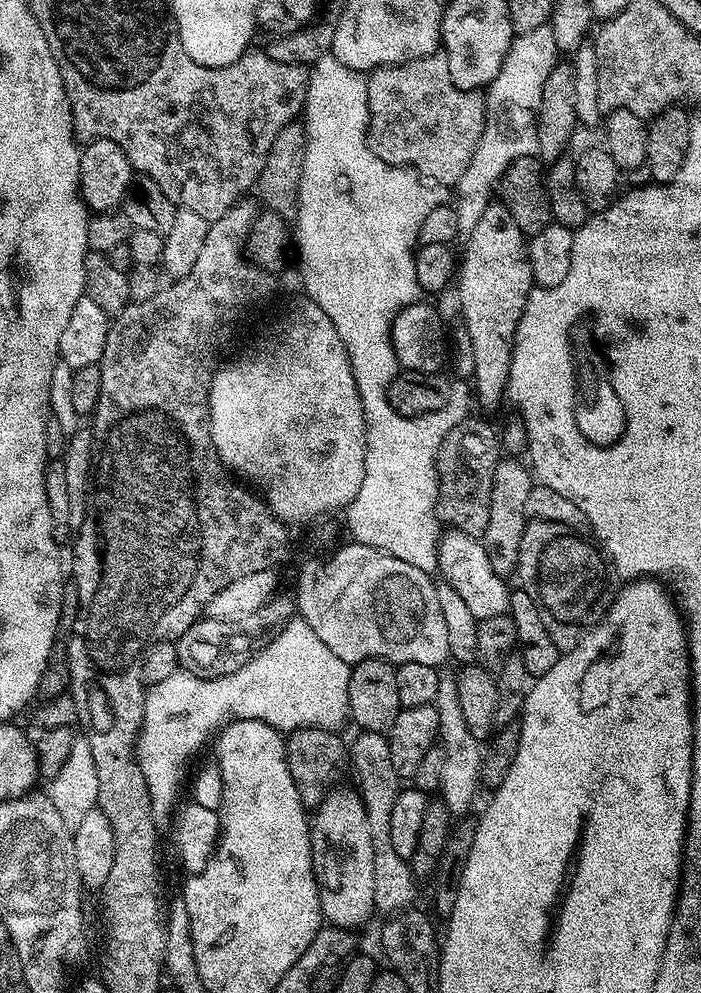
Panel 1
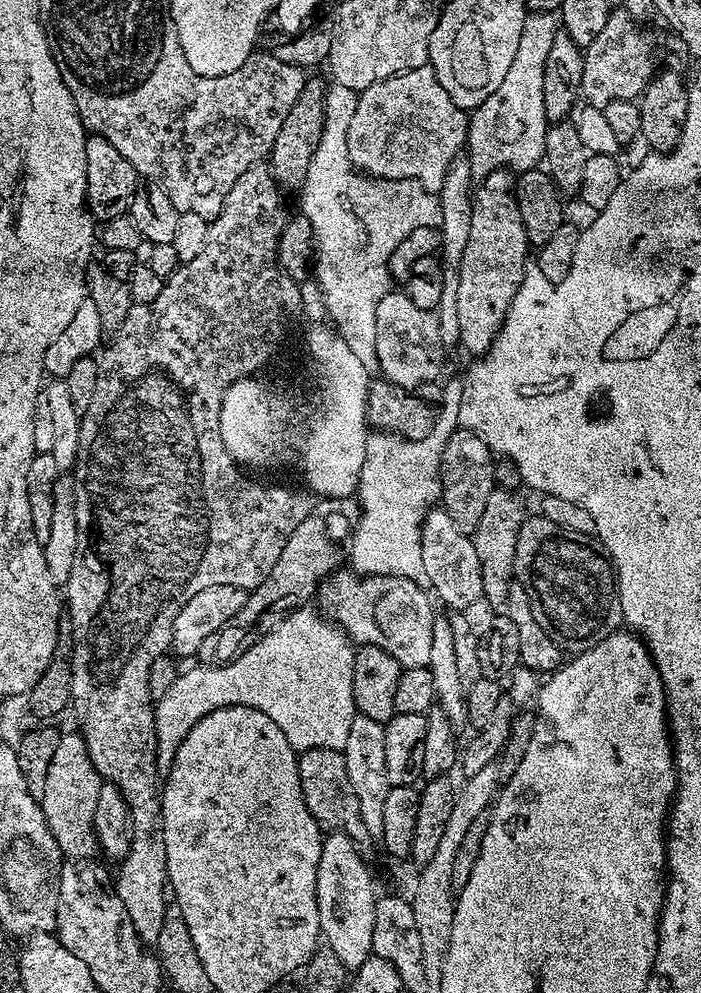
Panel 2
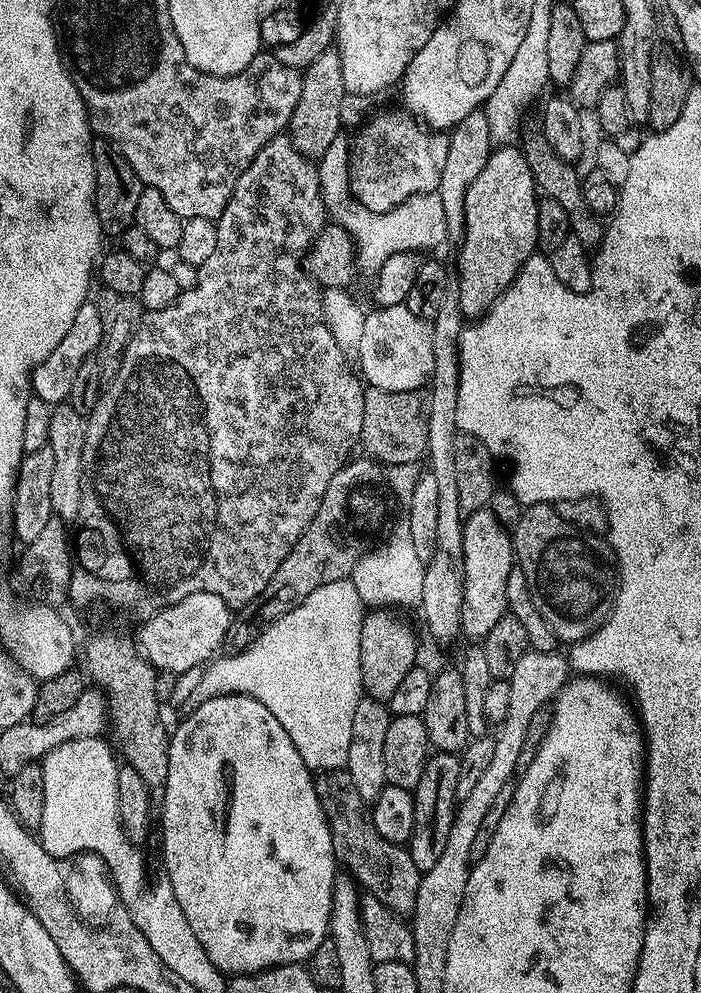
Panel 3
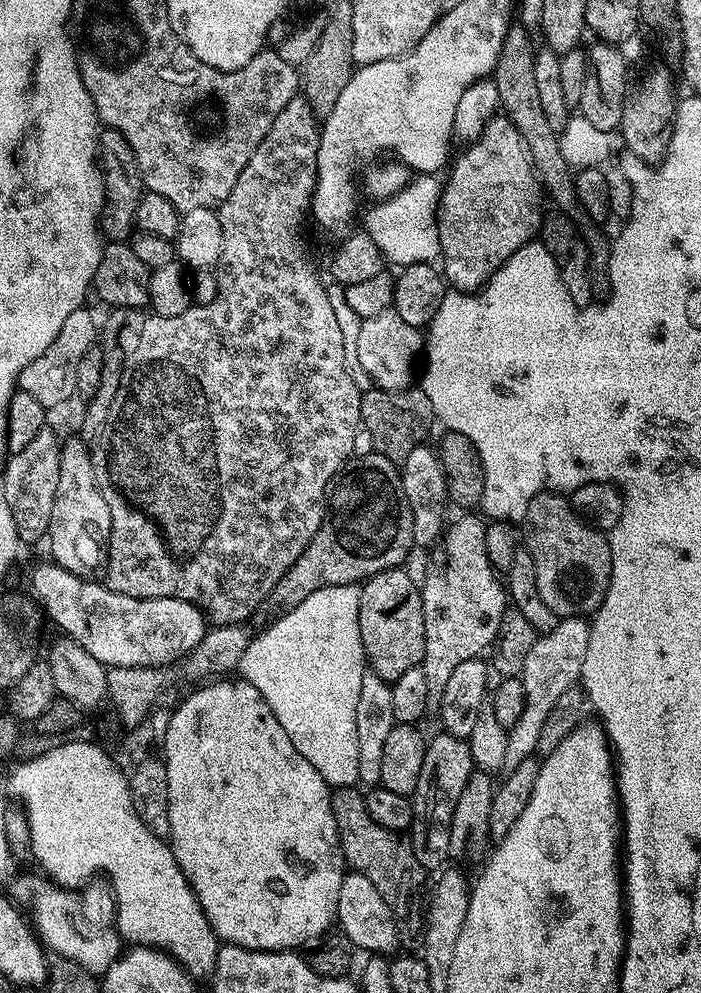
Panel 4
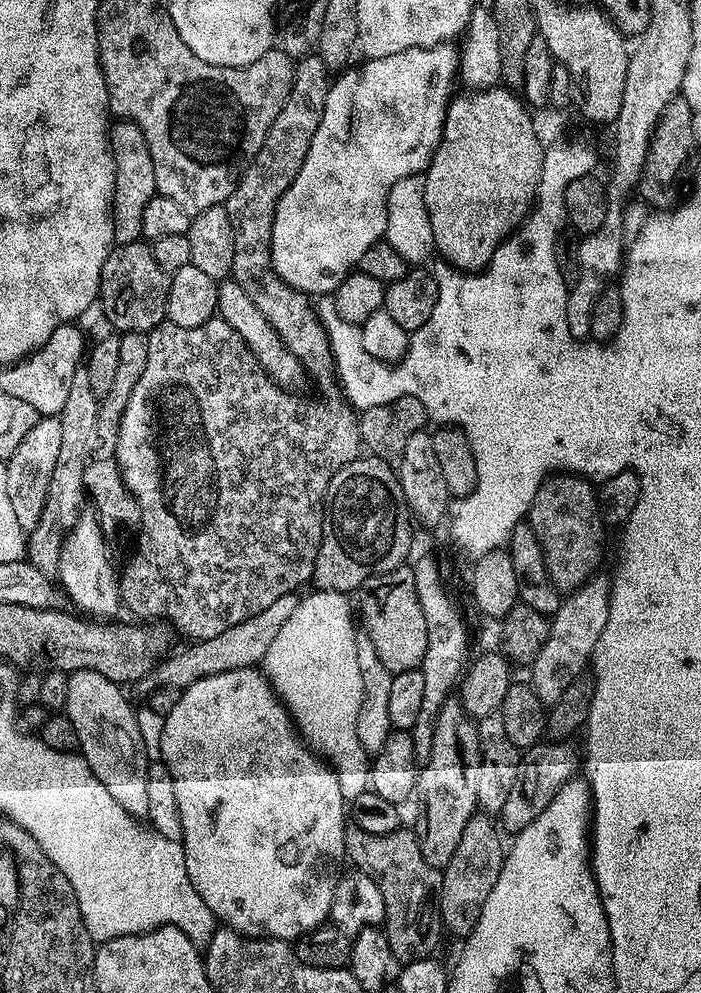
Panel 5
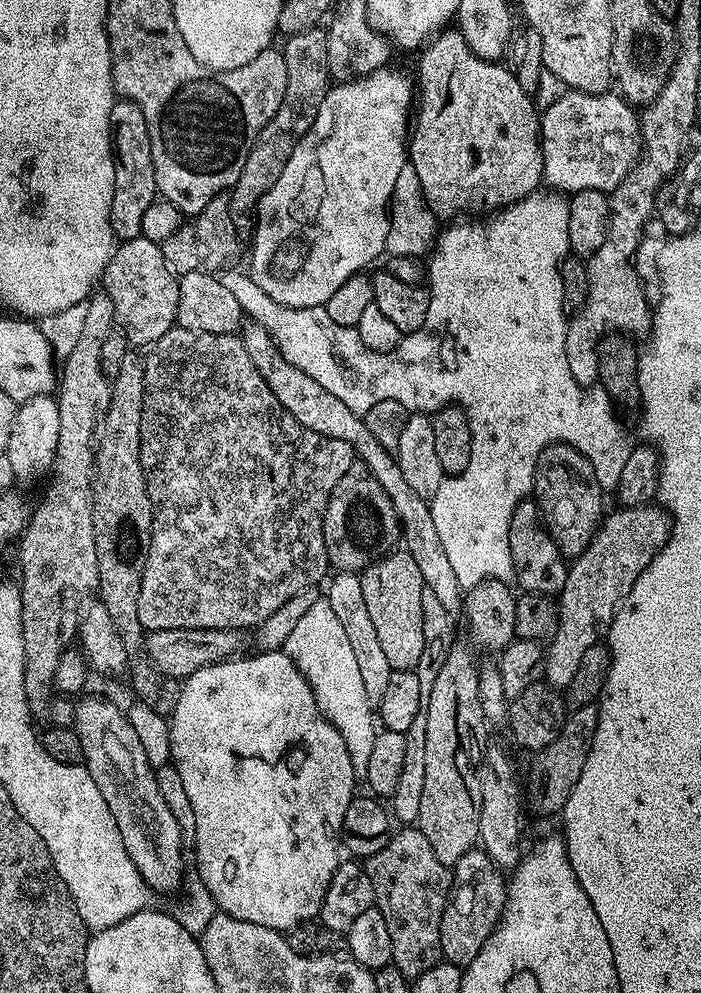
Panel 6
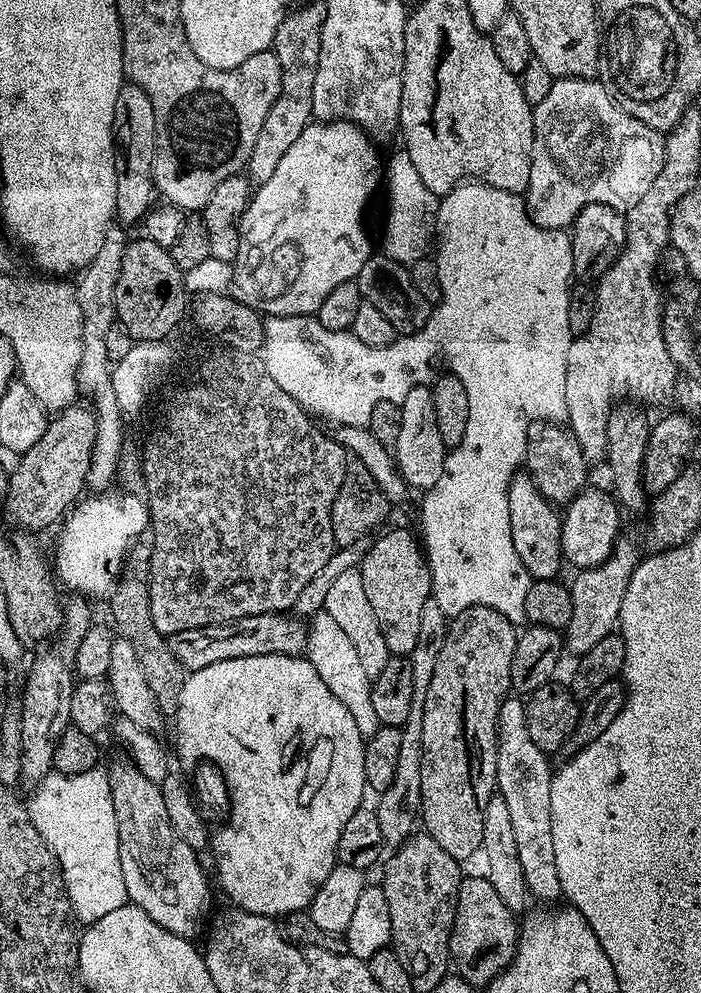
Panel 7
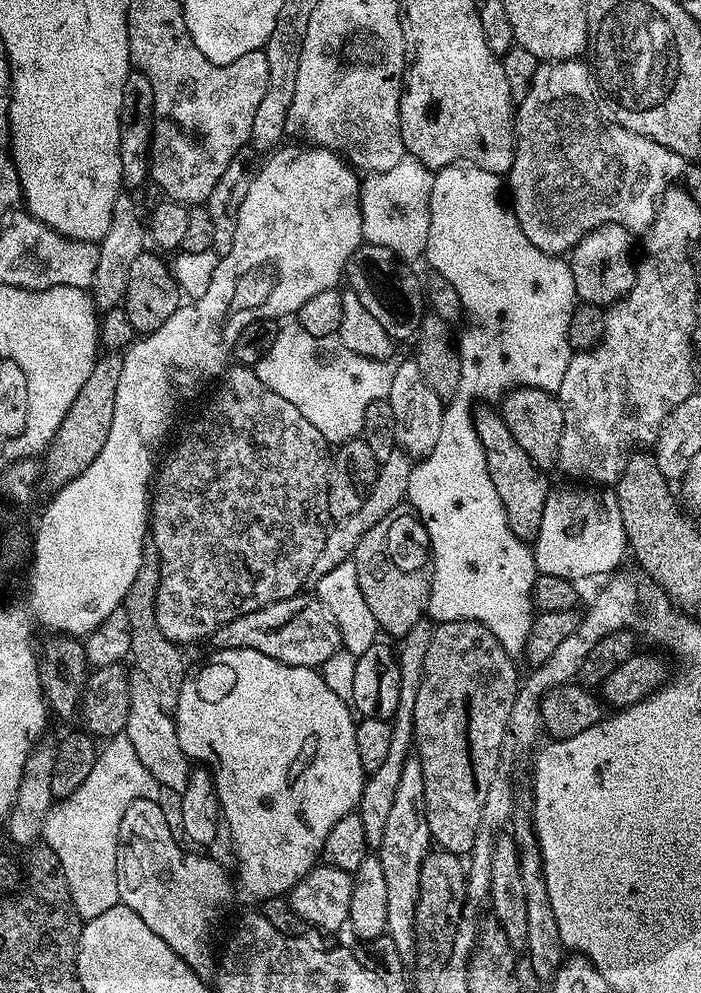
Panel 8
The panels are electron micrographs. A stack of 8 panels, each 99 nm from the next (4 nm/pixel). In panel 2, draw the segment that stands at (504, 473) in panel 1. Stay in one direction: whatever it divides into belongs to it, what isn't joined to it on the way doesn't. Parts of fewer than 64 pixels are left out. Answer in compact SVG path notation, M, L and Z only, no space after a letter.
M501 486L493 490L490 498L486 498L482 522L478 522L475 532L471 533L474 550L482 566L482 586L487 603L503 605L514 583L514 550L518 546L518 530L522 530L522 522L526 518L524 504L516 496L515 491L508 491Z

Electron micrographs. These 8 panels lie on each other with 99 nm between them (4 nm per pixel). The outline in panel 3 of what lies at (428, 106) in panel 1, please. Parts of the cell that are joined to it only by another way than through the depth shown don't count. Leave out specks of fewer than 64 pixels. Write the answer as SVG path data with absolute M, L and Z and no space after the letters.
M380 112L377 116L370 117L361 126L360 133L350 140L348 186L356 201L371 212L389 212L391 208L406 202L408 197L437 191L439 186L442 166L445 165L448 136L443 131L432 131L421 126L411 115L400 112Z

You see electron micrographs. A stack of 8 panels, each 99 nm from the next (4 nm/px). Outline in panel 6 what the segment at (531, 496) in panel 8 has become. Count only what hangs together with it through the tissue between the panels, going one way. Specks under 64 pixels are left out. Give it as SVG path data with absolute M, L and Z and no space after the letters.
M525 498L518 502L518 506L514 506L506 550L512 559L515 583L520 583L525 593L533 592L539 596L559 597L562 586L566 586L568 564L558 550L554 538L550 538L548 527L540 517L540 508L536 505L535 499Z

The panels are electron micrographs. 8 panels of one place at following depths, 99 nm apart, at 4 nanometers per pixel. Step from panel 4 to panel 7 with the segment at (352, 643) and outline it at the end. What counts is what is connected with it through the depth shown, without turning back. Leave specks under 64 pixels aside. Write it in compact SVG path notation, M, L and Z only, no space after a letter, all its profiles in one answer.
M326 611L318 612L311 617L308 624L308 647L306 649L306 659L318 670L318 678L330 686L330 694L354 714L354 722L358 722L358 730L366 738L372 736L382 726L378 722L378 714L374 714L374 702L370 702L372 686L366 670L362 670L362 661L358 659L358 653L350 643L350 638L346 638L346 633L334 618Z

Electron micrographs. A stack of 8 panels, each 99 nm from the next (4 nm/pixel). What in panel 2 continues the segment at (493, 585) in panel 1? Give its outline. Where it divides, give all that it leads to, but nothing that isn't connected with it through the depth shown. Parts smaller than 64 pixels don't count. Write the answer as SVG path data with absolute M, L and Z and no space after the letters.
M442 506L433 507L424 515L422 562L426 565L426 581L430 588L432 584L431 591L437 597L440 595L449 604L449 609L469 610L484 600L482 566L478 562L472 537L461 530L458 522L454 522L454 518L450 518Z

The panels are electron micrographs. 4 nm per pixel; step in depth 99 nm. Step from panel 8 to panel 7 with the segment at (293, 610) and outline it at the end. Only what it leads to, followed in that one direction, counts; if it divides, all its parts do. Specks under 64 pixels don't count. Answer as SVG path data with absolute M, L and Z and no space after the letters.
M271 612L270 614L254 614L246 618L238 618L221 624L198 626L194 630L182 630L170 637L172 653L180 665L189 673L202 670L206 666L214 666L214 662L227 662L230 658L254 658L266 654L282 654L283 656L299 656L308 647L308 624L301 617L288 612Z

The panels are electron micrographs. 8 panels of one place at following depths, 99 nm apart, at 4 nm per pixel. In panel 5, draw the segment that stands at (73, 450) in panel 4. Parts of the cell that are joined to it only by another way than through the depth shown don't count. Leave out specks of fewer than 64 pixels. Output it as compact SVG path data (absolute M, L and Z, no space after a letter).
M84 514L68 533L60 551L60 582L68 591L69 598L77 604L75 607L92 618L116 618L119 617L116 615L122 612L118 568L112 565L112 556L108 553L108 548L110 541L102 534L95 515Z

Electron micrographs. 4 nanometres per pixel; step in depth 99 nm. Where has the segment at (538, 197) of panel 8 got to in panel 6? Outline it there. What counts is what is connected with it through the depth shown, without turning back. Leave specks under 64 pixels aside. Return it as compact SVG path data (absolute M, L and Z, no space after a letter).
M568 90L540 118L543 183L561 194L598 190L611 194L634 167L641 151L637 109L615 91L586 94Z

